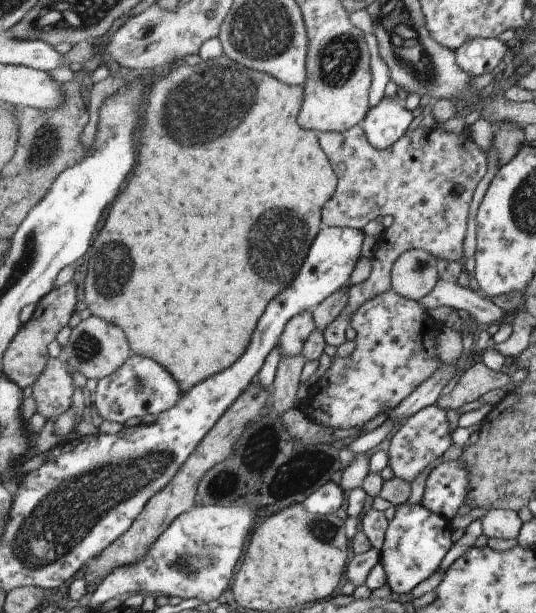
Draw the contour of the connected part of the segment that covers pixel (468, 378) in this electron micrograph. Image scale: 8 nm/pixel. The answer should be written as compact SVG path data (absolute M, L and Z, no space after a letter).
M484 363L472 364L470 368L464 370L452 390L447 395L437 398L434 405L444 410L460 408L462 404L478 399L489 390L502 388L508 382L508 377L501 371L494 372L486 368Z

